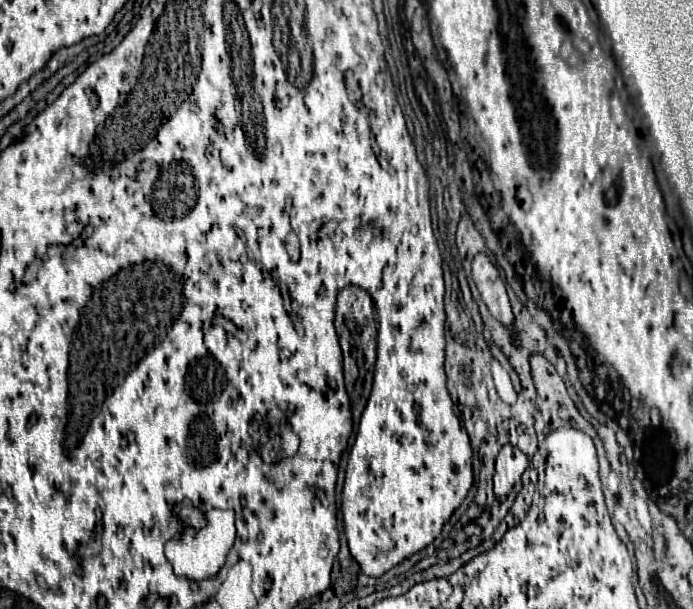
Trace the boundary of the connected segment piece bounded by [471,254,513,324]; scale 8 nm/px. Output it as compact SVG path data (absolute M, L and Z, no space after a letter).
M477 254L471 262L473 266L473 280L477 284L477 290L483 296L483 302L487 304L489 312L503 324L513 322L505 282L499 276L497 266L487 258L487 254Z

